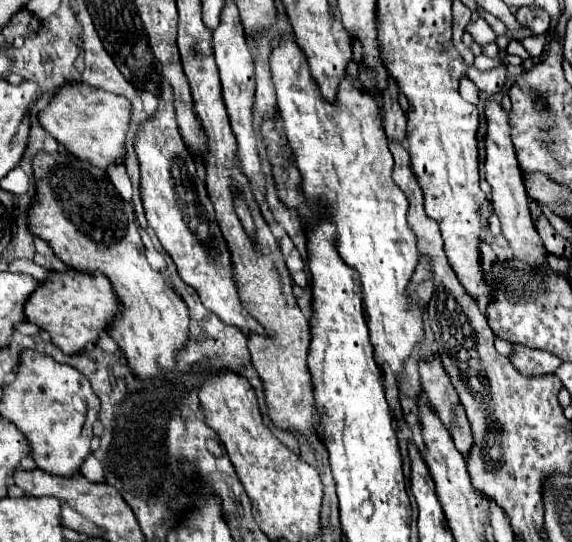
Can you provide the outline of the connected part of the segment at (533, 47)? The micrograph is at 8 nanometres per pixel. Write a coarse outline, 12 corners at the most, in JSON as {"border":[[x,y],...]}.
{"border":[[547,33],[526,37],[520,42],[532,57],[544,49]]}

